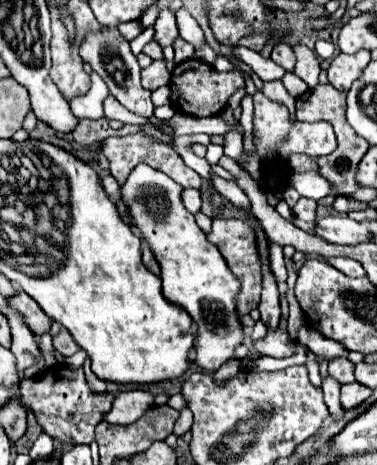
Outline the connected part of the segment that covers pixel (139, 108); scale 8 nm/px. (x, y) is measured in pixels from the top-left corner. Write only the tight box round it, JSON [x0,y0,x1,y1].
[80,28,154,118]

